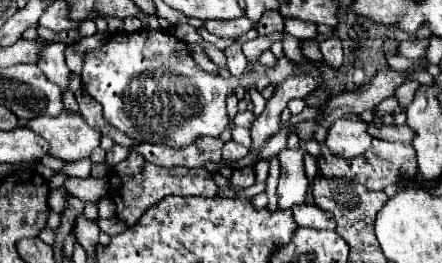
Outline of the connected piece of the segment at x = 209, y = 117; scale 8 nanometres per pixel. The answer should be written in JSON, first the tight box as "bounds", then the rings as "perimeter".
{"bounds":[83,30,323,148],"perimeter":[[[139,30],[139,32],[131,32],[131,34],[115,34],[113,38],[109,38],[99,50],[93,50],[89,54],[85,54],[83,60],[83,88],[103,106],[103,114],[105,118],[119,128],[121,132],[125,132],[127,136],[139,140],[139,142],[149,142],[149,144],[165,144],[171,148],[183,148],[193,144],[199,136],[219,136],[227,126],[229,126],[229,116],[225,110],[225,98],[229,92],[235,92],[237,86],[247,88],[247,84],[257,82],[259,76],[269,76],[271,84],[281,84],[287,76],[291,74],[301,74],[307,72],[311,74],[319,84],[323,84],[323,78],[319,74],[319,70],[311,64],[297,64],[289,58],[281,58],[277,60],[275,68],[263,68],[257,60],[253,62],[253,76],[243,76],[241,80],[235,78],[221,78],[221,76],[211,76],[207,72],[203,72],[195,60],[191,58],[187,44],[179,38],[175,38],[173,34],[167,34],[163,30]]]}

